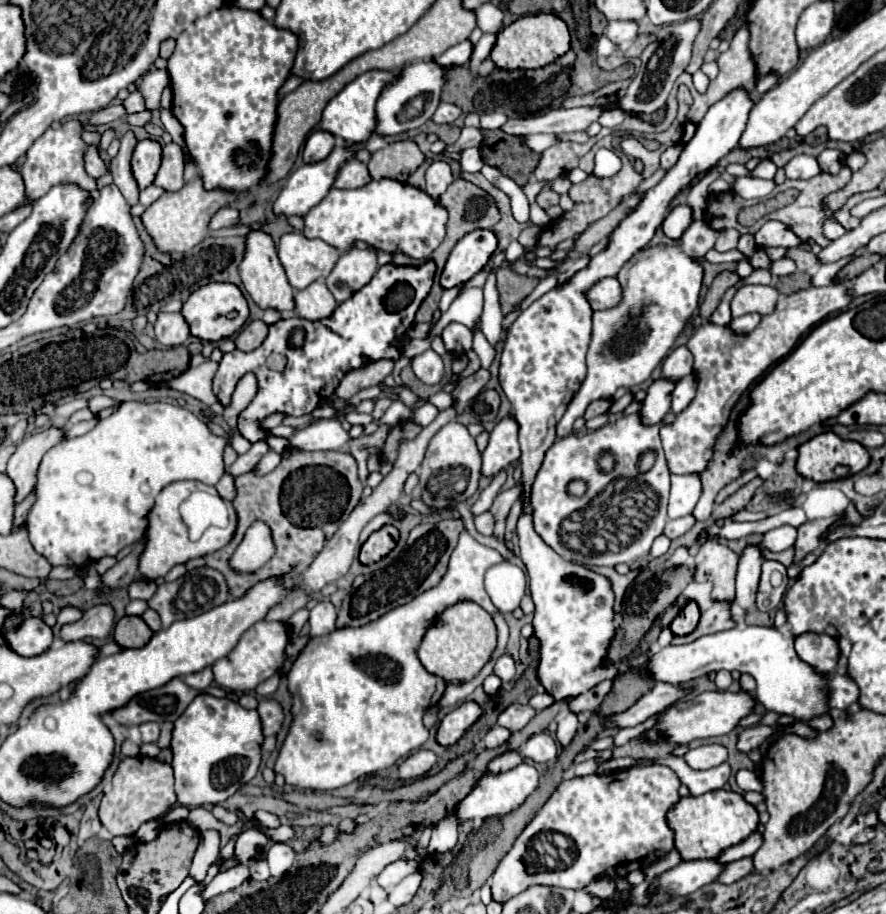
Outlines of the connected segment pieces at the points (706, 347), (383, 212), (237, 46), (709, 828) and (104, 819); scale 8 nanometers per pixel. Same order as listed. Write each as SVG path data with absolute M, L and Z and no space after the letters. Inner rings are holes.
M838 282L826 288L806 288L800 292L794 292L790 296L782 296L778 300L778 308L770 314L764 316L762 322L756 326L756 330L752 330L750 334L734 334L730 328L726 326L716 326L716 324L702 324L694 336L688 340L688 348L694 354L694 374L698 378L698 392L694 396L694 400L690 402L690 406L680 412L676 416L676 420L668 426L662 428L660 436L662 436L662 444L664 444L664 452L666 452L666 462L672 474L694 474L694 472L702 472L706 468L710 450L714 446L714 440L718 436L718 432L726 426L728 416L732 406L738 402L740 394L746 392L750 388L750 384L760 378L772 364L780 362L796 344L798 340L812 330L818 322L826 320L832 312L840 312L850 304L850 296L846 292L846 282Z
M372 180L356 190L332 188L328 196L304 216L304 236L320 238L338 252L354 248L354 242L366 242L378 250L404 252L412 258L428 258L446 234L446 210L424 190L396 180Z
M228 4L220 10L210 12L206 18L198 18L178 36L176 50L168 60L168 74L174 92L172 112L184 126L186 146L196 160L198 170L204 178L204 186L208 190L222 188L250 192L258 188L260 180L266 176L266 150L270 150L272 144L278 106L276 92L290 76L296 46L298 38L292 32L274 28L274 24L266 22L258 12L242 12L236 4ZM244 146L244 156L236 156L236 152Z
M710 790L702 796L684 796L680 798L666 814L666 822L674 832L674 848L680 852L680 858L706 860L718 858L726 848L746 840L760 824L758 810L744 800L742 794L730 790Z
M134 756L120 760L112 778L112 790L102 796L98 816L102 826L106 826L112 836L134 836L144 822L164 816L174 804L176 794L170 764L148 756Z

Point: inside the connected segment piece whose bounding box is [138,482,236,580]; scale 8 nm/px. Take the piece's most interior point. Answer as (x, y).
(167, 544)

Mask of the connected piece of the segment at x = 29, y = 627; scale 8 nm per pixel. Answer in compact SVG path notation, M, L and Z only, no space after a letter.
M26 618L16 630L4 634L8 646L20 656L38 656L52 646L52 628L40 618Z

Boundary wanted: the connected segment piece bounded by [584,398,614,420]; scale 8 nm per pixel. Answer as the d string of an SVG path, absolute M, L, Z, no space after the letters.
M614 398L594 400L594 402L588 406L588 410L586 410L584 418L586 418L586 420L590 420L590 418L594 418L594 416L598 416L598 414L606 414L606 412L610 410L610 406L612 406L612 404L614 404Z

